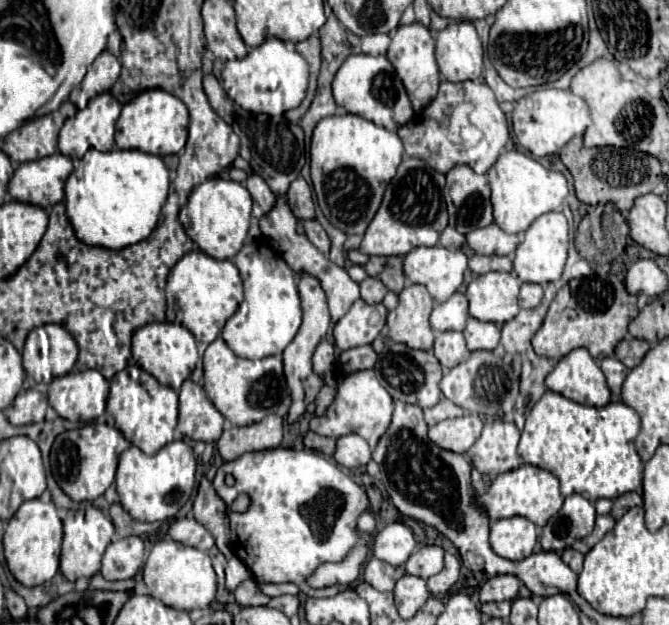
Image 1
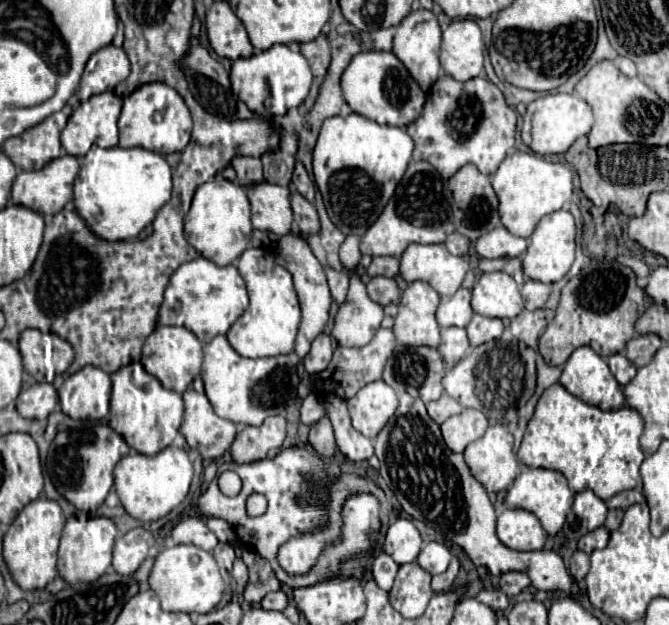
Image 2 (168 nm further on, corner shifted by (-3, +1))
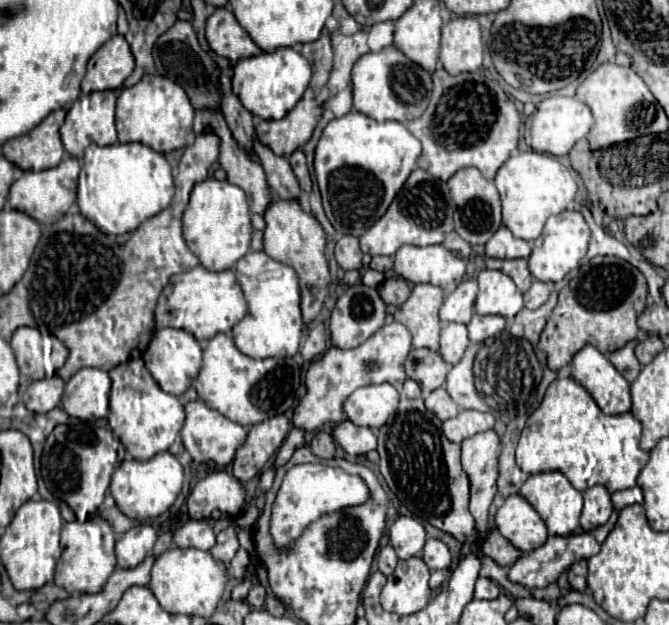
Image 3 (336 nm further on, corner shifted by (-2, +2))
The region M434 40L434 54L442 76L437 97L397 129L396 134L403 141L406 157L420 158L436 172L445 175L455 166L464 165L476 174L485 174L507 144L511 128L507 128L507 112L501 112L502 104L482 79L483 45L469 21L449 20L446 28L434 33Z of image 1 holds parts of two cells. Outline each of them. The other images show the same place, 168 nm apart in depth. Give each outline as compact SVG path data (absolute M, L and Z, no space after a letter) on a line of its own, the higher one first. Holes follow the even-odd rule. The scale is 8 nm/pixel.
M449 20L446 28L434 33L434 40L434 54L442 80L459 83L482 79L483 45L481 46L481 40L472 22Z
M484 79L459 83L442 80L435 100L413 115L396 134L403 141L406 157L420 158L436 172L445 175L455 166L464 165L476 174L485 174L509 140L509 116L507 112L503 114L501 108L502 104L498 103Z

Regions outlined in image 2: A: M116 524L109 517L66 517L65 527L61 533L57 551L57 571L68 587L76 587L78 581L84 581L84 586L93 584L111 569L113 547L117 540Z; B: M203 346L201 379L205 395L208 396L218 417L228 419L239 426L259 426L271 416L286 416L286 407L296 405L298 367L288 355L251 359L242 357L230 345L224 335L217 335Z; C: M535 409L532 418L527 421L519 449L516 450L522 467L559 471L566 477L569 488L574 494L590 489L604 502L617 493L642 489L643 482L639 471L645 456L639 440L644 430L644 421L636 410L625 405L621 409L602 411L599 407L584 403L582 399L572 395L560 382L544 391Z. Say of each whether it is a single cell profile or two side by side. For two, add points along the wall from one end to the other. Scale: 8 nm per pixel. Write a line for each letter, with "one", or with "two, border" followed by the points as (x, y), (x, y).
A: one
B: one
C: one

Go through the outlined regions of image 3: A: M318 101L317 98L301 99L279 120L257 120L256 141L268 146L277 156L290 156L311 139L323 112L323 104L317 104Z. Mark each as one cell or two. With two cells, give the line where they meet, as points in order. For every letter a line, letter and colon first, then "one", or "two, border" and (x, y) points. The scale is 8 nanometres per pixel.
A: one

